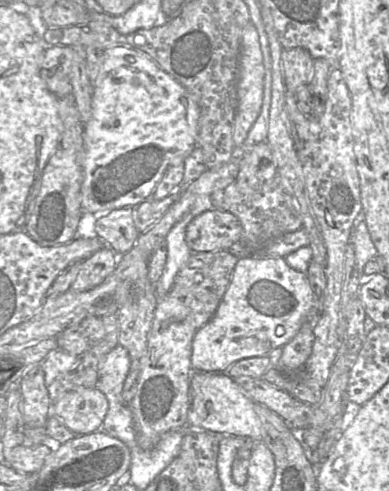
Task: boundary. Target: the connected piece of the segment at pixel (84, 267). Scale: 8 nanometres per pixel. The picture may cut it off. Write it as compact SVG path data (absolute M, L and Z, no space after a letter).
M104 246L81 262L77 276L69 290L87 291L101 284L110 275L120 256L108 246Z

